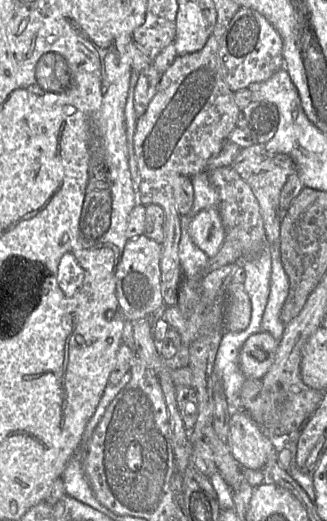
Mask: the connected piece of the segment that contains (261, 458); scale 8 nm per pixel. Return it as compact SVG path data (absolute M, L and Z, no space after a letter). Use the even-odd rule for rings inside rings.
M234 408L230 417L228 445L234 459L243 467L263 469L271 457L276 457L275 442L262 433L258 425L241 408Z

